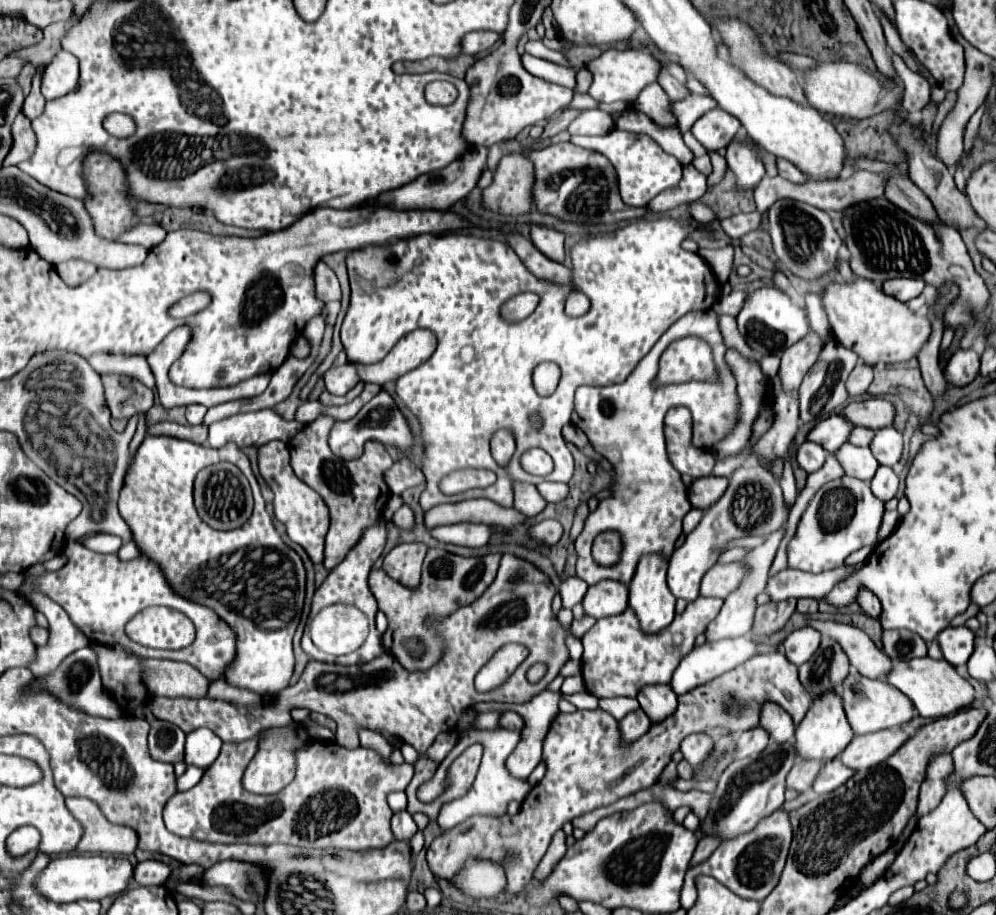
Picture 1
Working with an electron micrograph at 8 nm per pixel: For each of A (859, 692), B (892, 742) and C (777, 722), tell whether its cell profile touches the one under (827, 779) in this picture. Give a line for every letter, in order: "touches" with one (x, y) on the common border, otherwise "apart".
A: apart
B: touches (845, 765)
C: apart

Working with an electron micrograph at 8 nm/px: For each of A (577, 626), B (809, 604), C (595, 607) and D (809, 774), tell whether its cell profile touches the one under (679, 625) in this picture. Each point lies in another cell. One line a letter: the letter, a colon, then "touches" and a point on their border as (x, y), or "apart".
A: touches (589, 629)
B: apart
C: touches (612, 615)
D: apart

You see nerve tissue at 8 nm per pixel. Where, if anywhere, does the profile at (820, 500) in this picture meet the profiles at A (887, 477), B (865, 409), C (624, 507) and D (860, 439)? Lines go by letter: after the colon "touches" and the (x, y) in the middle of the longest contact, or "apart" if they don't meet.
A: touches (874, 494)
B: apart
C: apart
D: apart

